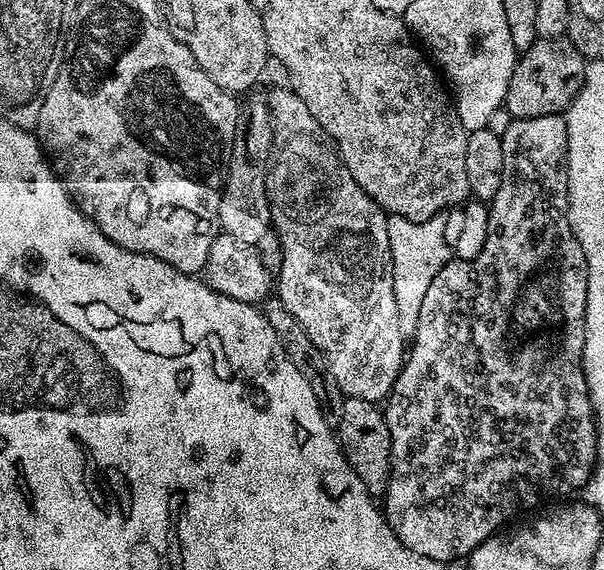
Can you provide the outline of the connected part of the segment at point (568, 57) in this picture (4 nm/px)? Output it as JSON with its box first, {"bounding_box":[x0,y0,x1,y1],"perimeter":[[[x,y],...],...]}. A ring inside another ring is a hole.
{"bounding_box":[505,39,584,118],"perimeter":[[[536,39],[531,50],[518,58],[509,81],[505,106],[511,118],[563,115],[575,100],[575,94],[583,87],[584,70],[583,54],[573,46],[570,39]]]}

